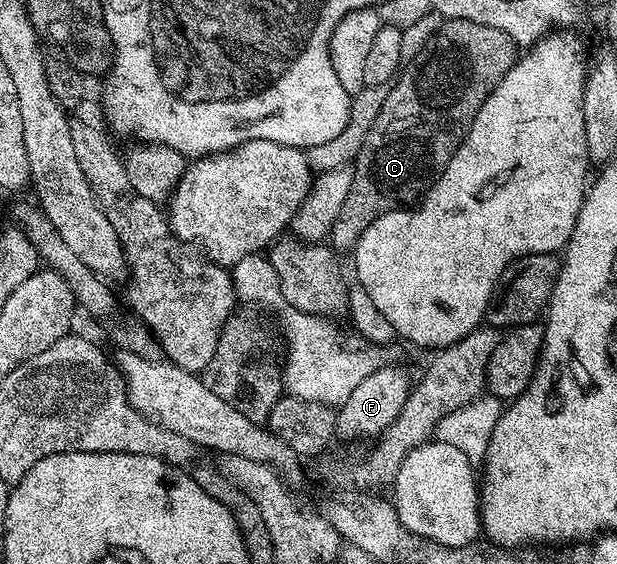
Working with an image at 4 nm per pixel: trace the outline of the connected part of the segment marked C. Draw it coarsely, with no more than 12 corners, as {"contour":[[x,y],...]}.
{"contour":[[445,20],[385,92],[331,233],[416,205],[512,70],[503,30]]}

